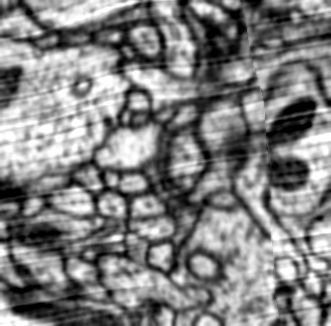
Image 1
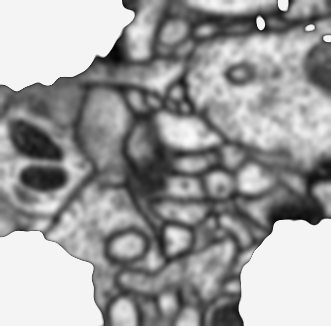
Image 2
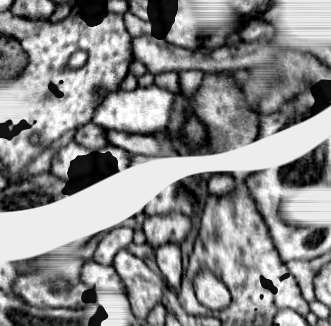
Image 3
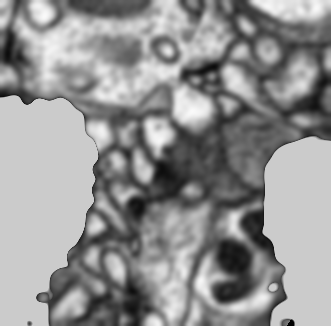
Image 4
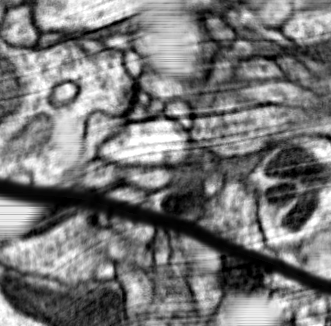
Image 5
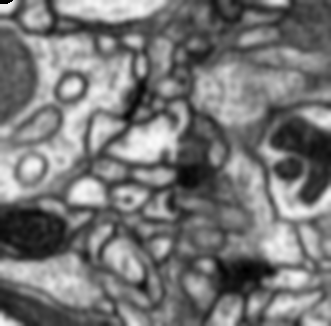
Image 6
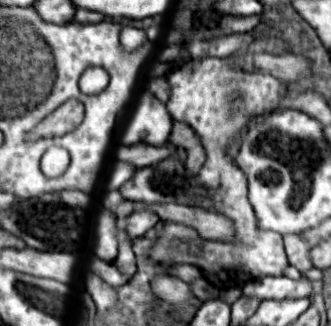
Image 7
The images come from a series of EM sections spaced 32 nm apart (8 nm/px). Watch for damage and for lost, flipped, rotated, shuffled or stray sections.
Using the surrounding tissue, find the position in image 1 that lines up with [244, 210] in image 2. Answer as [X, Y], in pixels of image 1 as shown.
[94, 228]

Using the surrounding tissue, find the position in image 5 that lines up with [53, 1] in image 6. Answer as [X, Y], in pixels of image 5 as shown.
[39, 14]

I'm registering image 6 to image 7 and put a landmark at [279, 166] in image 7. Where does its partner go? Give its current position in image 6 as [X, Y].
[299, 158]

